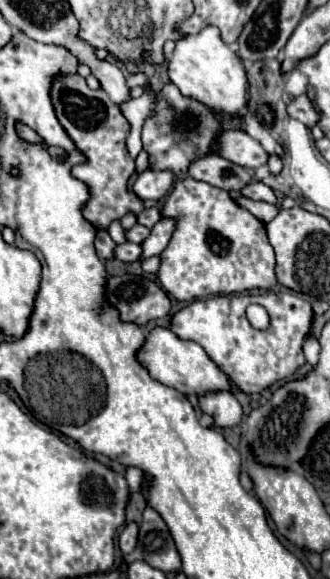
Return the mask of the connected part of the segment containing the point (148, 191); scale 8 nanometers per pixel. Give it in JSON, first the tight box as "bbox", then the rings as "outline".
{"bbox":[132,170,174,200],"outline":[[[146,170],[136,176],[136,182],[132,186],[134,194],[142,200],[162,200],[174,186],[172,172],[158,172],[158,170]]]}

